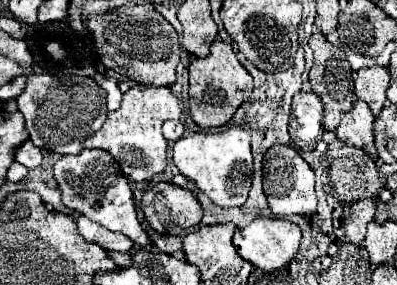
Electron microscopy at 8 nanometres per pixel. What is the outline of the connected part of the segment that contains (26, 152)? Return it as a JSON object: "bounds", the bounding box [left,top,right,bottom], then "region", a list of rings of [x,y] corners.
{"bounds":[16,139,42,169],"region":[[[28,139],[22,147],[18,147],[18,151],[16,151],[16,161],[22,163],[24,167],[28,167],[28,169],[34,169],[34,167],[38,167],[40,161],[42,161],[42,151],[40,151],[38,147],[34,147],[32,141]]]}

